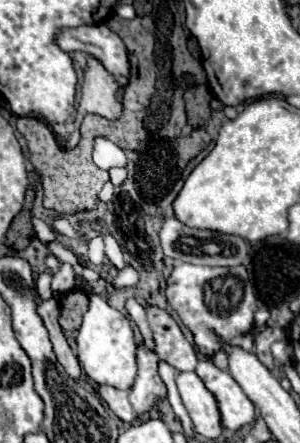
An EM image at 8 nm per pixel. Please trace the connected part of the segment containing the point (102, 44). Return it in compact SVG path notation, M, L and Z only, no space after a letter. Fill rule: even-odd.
M105 24L61 30L57 44L67 52L85 52L97 58L113 76L129 74L129 56L121 38Z

